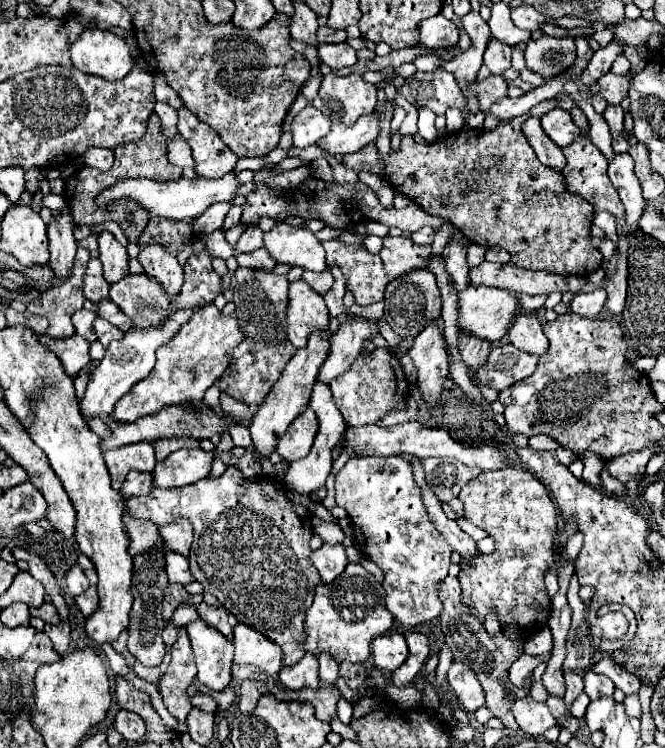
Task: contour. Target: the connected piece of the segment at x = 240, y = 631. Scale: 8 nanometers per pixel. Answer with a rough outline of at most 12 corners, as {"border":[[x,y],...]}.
{"border":[[248,625],[234,627],[234,663],[278,681],[282,649]]}

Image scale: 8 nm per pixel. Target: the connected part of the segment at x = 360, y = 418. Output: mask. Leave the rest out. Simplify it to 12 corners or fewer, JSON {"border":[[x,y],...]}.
{"border":[[388,349],[362,353],[330,389],[348,427],[382,421],[408,393]]}

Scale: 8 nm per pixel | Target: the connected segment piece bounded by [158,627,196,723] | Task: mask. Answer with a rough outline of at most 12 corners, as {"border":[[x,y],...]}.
{"border":[[186,629],[172,645],[172,661],[158,683],[172,717],[186,721],[188,687],[196,677]]}

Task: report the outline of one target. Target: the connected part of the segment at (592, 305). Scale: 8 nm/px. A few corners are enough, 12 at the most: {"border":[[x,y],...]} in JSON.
{"border":[[606,291],[578,293],[570,311],[594,319],[606,303]]}

